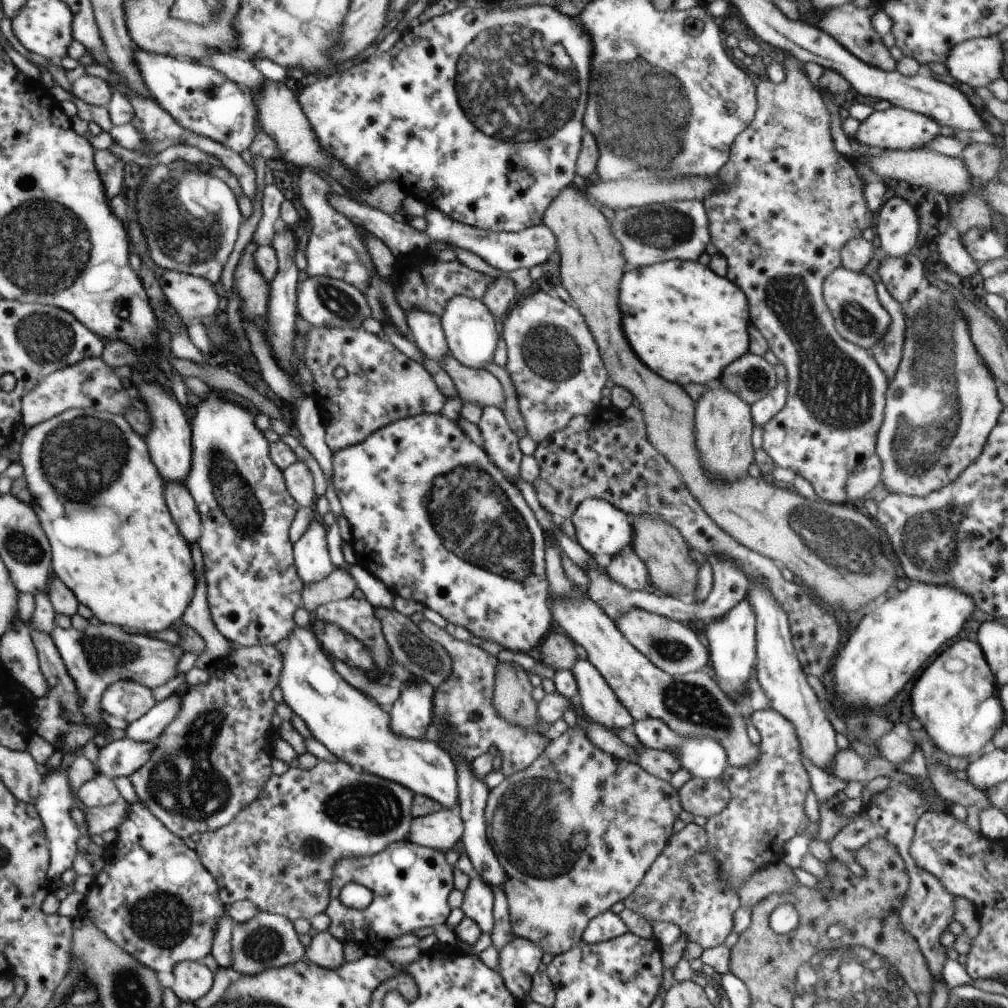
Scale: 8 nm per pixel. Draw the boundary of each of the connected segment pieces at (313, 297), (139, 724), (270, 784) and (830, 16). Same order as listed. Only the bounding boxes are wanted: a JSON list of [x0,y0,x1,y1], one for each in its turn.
[[296,276,372,327],[125,692,183,743],[195,760,414,922],[812,3,897,71]]

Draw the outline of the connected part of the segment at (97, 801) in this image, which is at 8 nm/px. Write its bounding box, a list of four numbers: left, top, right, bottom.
[77,775,121,808]

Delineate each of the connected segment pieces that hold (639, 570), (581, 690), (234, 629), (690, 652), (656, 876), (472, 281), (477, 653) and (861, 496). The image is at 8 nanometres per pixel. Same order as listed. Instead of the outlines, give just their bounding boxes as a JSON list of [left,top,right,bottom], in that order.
[[605,546,649,590],[571,658,634,730],[185,394,304,647],[615,608,709,677],[623,820,740,949],[395,260,496,318],[417,620,549,777],[845,455,881,505]]

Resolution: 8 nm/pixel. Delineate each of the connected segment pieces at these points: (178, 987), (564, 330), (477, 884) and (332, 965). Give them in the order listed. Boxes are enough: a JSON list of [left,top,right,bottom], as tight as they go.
[[171,961,215,1002],[502,290,609,442],[462,877,494,934],[306,931,345,969]]

